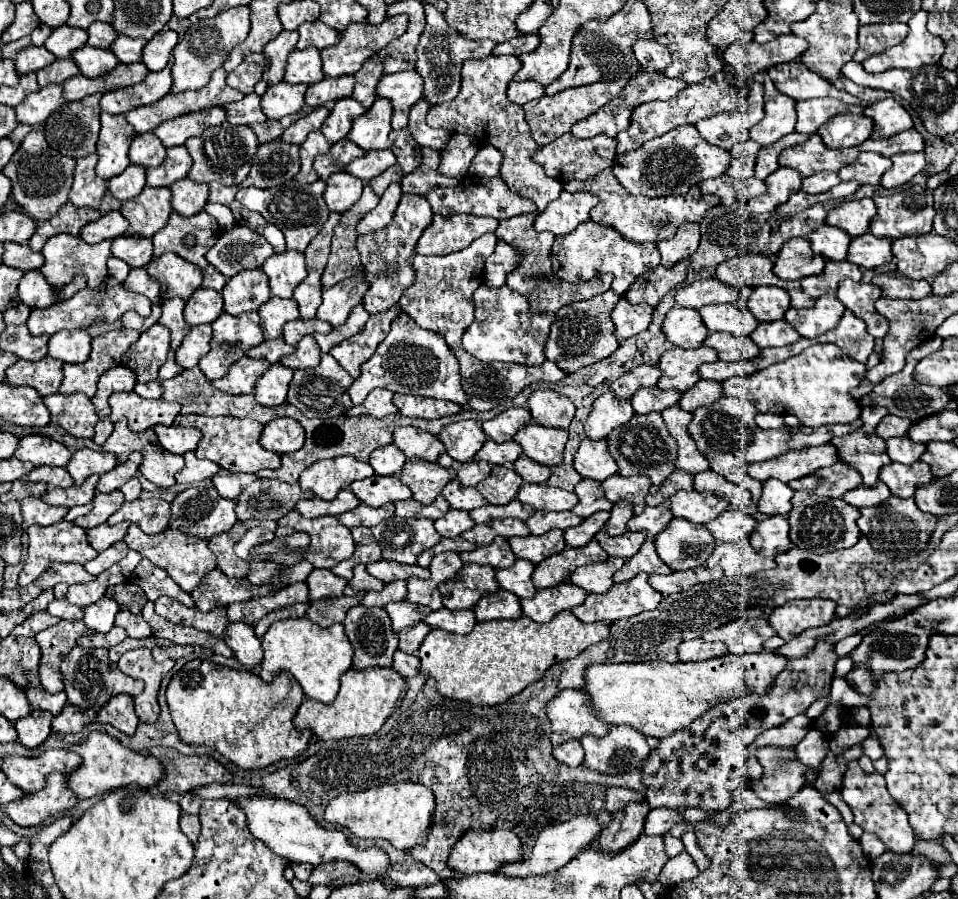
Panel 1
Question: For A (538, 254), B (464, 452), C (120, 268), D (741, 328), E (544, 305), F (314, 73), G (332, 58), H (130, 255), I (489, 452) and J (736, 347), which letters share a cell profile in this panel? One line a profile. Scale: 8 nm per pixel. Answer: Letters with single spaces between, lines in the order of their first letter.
A E
B
C
D
F
G
H
I
J

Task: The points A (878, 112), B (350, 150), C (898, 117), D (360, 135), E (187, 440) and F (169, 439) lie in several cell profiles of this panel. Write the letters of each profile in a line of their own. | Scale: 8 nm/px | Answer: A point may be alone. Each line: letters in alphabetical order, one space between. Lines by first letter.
A C
B
D
E F

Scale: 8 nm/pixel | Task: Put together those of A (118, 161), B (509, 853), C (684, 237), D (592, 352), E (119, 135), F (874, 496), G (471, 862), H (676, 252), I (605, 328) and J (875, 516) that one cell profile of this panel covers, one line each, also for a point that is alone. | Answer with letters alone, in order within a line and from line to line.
A E
B G
C H
D I
F
J

